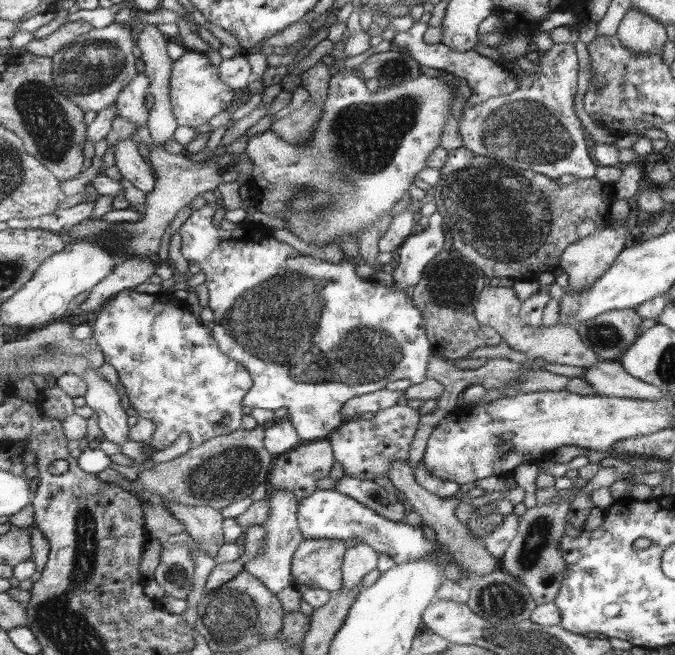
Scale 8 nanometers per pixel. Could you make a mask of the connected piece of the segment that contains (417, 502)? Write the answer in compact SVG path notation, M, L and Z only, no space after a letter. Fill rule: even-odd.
M395 460L393 468L388 475L388 478L392 481L392 485L396 487L405 498L408 507L412 506L414 512L420 514L425 525L436 531L435 540L440 541L443 545L448 545L448 551L454 554L454 560L460 562L460 566L464 568L464 572L470 574L470 578L461 582L462 585L467 586L470 584L470 580L476 578L476 576L484 576L484 574L490 574L498 569L496 557L492 556L490 552L474 538L474 535L470 533L470 527L464 525L458 517L454 515L456 506L460 504L461 495L445 498L426 490L424 487L420 487L414 479L413 470L404 461Z

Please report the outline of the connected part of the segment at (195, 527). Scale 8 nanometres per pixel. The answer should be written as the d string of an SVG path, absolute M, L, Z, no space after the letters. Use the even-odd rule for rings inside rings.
M165 501L165 506L176 520L184 524L186 532L199 544L199 548L212 558L220 545L224 545L222 511L212 507L184 505L178 501Z

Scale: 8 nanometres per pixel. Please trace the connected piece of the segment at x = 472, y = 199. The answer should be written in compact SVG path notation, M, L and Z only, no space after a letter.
M463 146L450 150L448 158L440 169L440 172L440 179L433 186L433 190L436 192L434 202L437 204L437 210L441 213L443 220L448 226L448 230L452 233L453 250L464 256L473 265L476 265L490 279L506 276L514 280L536 280L537 276L542 272L557 272L559 270L560 255L564 254L568 246L606 227L608 208L610 208L610 203L614 199L613 183L605 183L596 179L595 176L584 178L574 175L562 175L560 178L552 179L549 176L544 176L544 173L510 168L506 164L490 158L490 156L480 156L480 154L476 154L476 152L472 152L472 150L468 150L468 148L464 148Z

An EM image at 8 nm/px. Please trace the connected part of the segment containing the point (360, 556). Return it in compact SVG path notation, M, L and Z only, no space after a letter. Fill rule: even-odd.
M358 542L348 548L342 568L344 589L358 587L362 583L362 578L377 568L378 556L378 551L366 543Z

